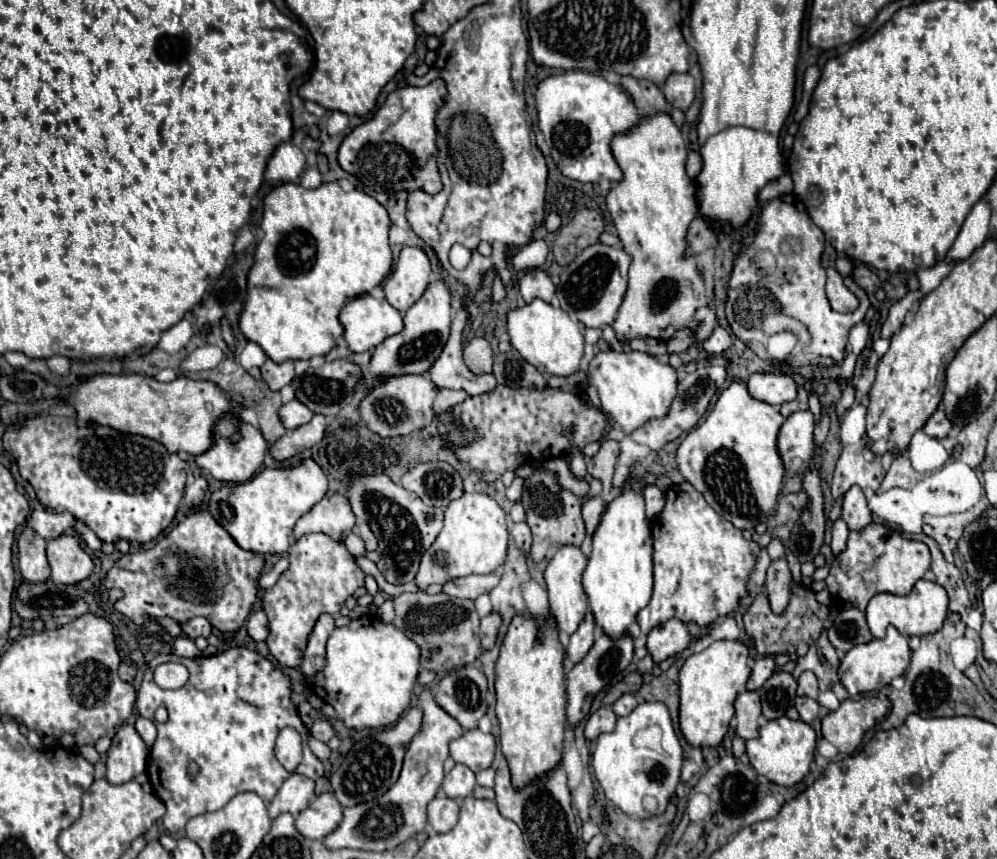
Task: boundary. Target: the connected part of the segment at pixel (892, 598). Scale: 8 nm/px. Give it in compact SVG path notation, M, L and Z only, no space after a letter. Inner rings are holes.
M919 580L907 596L895 596L895 594L873 596L865 614L867 614L869 630L875 638L883 638L889 624L893 624L903 636L913 636L913 634L923 636L923 634L933 634L943 626L943 620L947 614L947 602L949 598L943 586L939 586L937 582Z

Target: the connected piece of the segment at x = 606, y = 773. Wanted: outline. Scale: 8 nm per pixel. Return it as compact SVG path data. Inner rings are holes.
M643 702L637 708L633 708L631 714L621 716L611 734L601 734L595 740L593 760L591 760L597 782L603 788L605 796L631 818L651 818L665 812L667 802L675 794L675 788L679 784L681 762L683 762L683 750L671 726L669 710L661 702ZM651 726L661 728L663 752L635 746L637 732L647 730ZM641 800L653 800L657 802L657 806L653 806L653 802L649 804Z

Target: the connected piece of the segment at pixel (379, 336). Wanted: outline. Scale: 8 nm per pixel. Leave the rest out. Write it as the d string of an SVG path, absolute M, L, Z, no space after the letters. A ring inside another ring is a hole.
M369 294L351 298L339 312L339 322L345 328L343 338L353 354L373 350L387 336L403 330L401 314L385 300Z

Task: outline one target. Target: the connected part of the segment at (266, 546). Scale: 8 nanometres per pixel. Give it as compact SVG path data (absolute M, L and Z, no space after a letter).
M303 458L297 466L289 468L265 468L257 476L241 484L225 484L211 494L209 512L211 516L233 536L233 540L249 552L255 554L285 554L291 544L293 524L311 510L327 494L327 476L315 464L313 458Z

